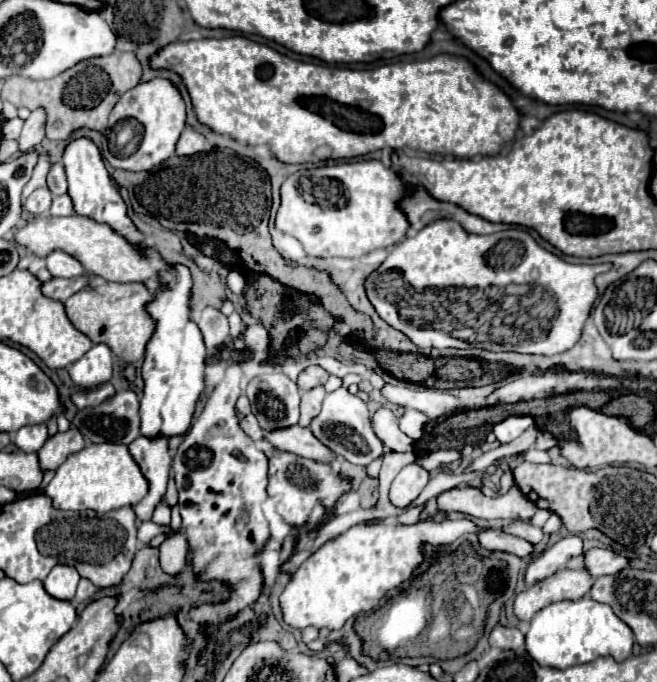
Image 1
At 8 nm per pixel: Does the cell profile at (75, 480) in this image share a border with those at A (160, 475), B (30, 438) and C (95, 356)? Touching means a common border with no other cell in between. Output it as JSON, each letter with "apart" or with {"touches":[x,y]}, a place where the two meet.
{"A":{"touches":[139,472]},"B":"apart","C":"apart"}

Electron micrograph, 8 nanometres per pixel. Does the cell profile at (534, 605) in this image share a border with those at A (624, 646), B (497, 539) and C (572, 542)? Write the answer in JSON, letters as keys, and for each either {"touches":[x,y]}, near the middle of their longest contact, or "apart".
{"A":{"touches":[553,603]},"B":"apart","C":{"touches":[548,576]}}

